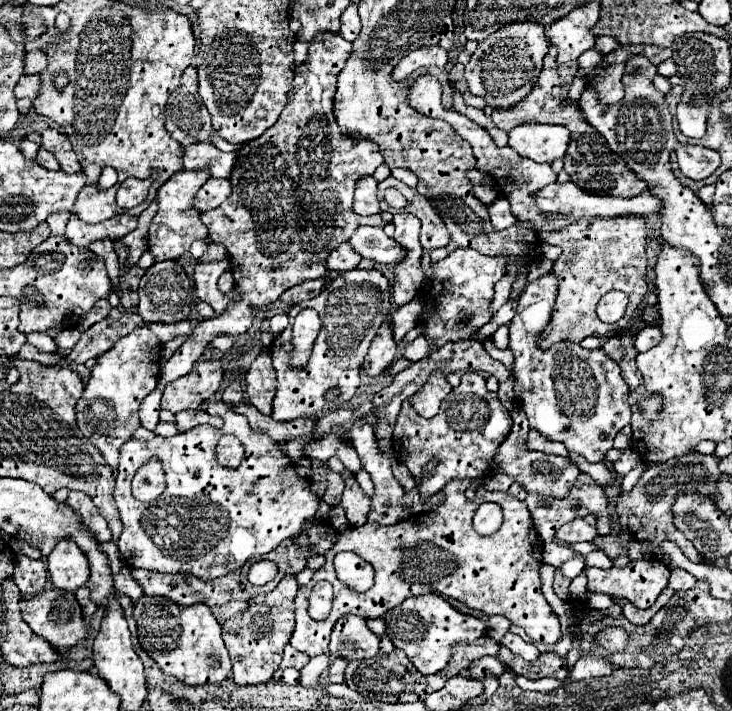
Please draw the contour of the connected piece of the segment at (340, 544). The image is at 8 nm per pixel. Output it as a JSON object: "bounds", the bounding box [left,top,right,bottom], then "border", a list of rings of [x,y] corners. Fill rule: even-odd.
{"bounds":[291,479,561,657],"border":[[[469,479],[449,481],[441,489],[445,491],[445,503],[441,503],[437,511],[423,511],[421,515],[411,515],[409,519],[389,527],[365,523],[363,527],[343,531],[335,547],[325,555],[325,567],[315,571],[315,577],[297,591],[297,625],[291,635],[291,645],[309,657],[329,655],[327,639],[341,615],[353,613],[363,615],[365,619],[381,617],[407,597],[421,593],[441,593],[465,603],[469,609],[481,611],[483,615],[503,615],[511,623],[523,627],[533,641],[555,645],[561,639],[559,617],[551,613],[551,607],[541,593],[539,567],[543,543],[537,539],[525,501],[501,491],[491,493],[485,487],[477,487],[477,495],[473,499],[465,499],[465,487],[469,487]],[[487,501],[497,503],[503,509],[503,525],[499,531],[485,537],[473,529],[473,515],[479,505]],[[341,551],[353,551],[375,569],[375,583],[367,593],[351,591],[335,577],[333,557]],[[321,579],[331,581],[335,599],[329,617],[325,621],[313,621],[307,615],[307,599],[313,585]]]}

